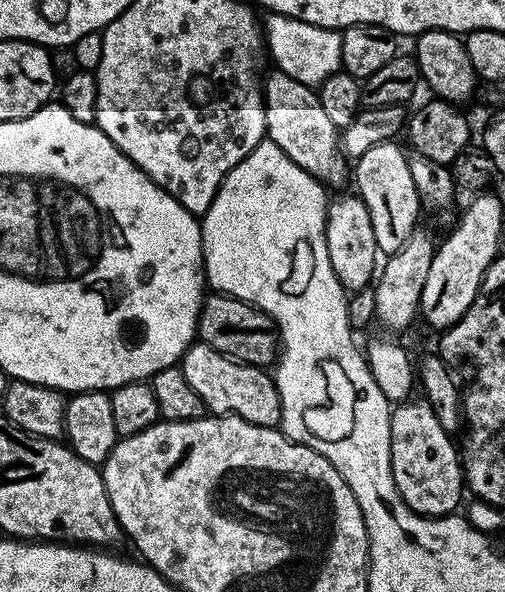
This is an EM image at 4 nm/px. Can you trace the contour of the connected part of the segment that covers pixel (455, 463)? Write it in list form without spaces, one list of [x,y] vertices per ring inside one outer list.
[[[423,399],[397,404],[390,419],[390,463],[398,495],[415,513],[424,517],[446,517],[457,512],[460,496],[466,493],[464,467],[458,445],[438,423],[438,415]]]

